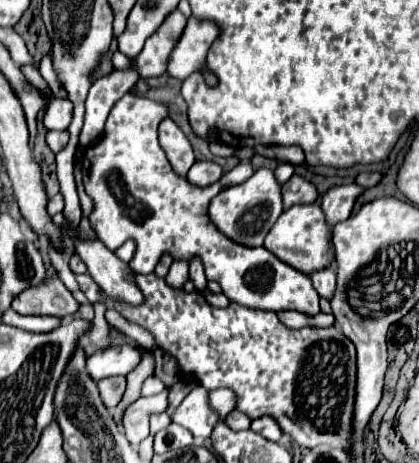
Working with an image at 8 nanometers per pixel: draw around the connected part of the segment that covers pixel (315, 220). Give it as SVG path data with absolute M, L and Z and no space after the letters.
M293 205L281 213L279 221L271 227L265 237L265 249L275 253L283 263L311 275L323 267L335 267L335 251L331 247L329 227L319 205Z

